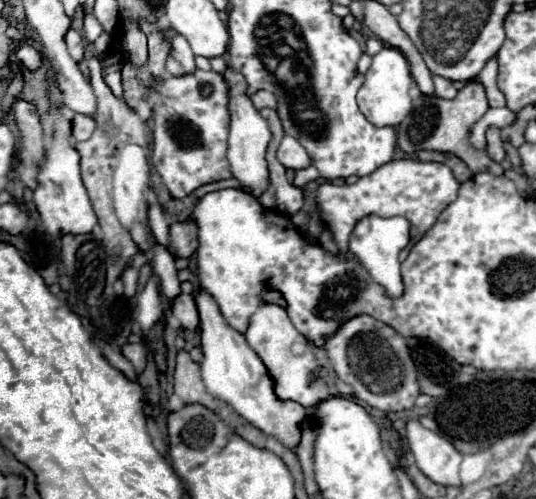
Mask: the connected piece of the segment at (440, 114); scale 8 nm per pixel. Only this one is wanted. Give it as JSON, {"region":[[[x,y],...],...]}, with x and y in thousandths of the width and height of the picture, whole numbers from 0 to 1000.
{"region":[[[877,158],[869,174],[854,182],[847,198],[817,198],[810,190],[784,190],[780,198],[772,198],[769,226],[743,251],[743,291],[757,307],[780,307],[787,299],[847,307],[877,335],[881,347],[910,343],[918,351],[937,351],[940,339],[933,335],[933,327],[918,323],[903,303],[888,303],[873,287],[877,255],[910,222],[910,214],[914,210],[907,198],[903,170],[892,158]]]}

